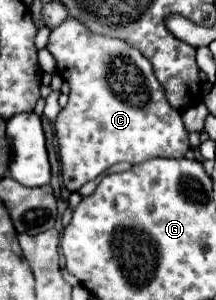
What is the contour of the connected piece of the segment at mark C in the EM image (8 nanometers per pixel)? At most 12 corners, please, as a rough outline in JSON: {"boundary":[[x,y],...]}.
{"boundary":[[77,18],[47,50],[69,192],[117,162],[183,158],[151,62]]}

